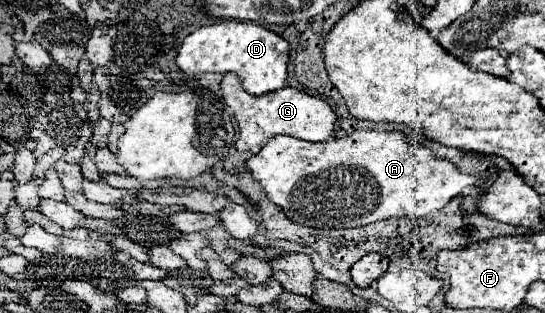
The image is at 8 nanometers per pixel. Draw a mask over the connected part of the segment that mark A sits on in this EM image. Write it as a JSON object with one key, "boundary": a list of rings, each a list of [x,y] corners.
{"boundary":[[[355,131],[341,139],[325,143],[307,143],[289,135],[273,137],[267,145],[247,161],[247,169],[267,191],[269,199],[279,205],[291,221],[319,229],[351,229],[383,221],[389,217],[425,217],[445,207],[465,187],[475,183],[475,177],[463,173],[451,161],[437,157],[429,147],[415,147],[403,131]]]}

